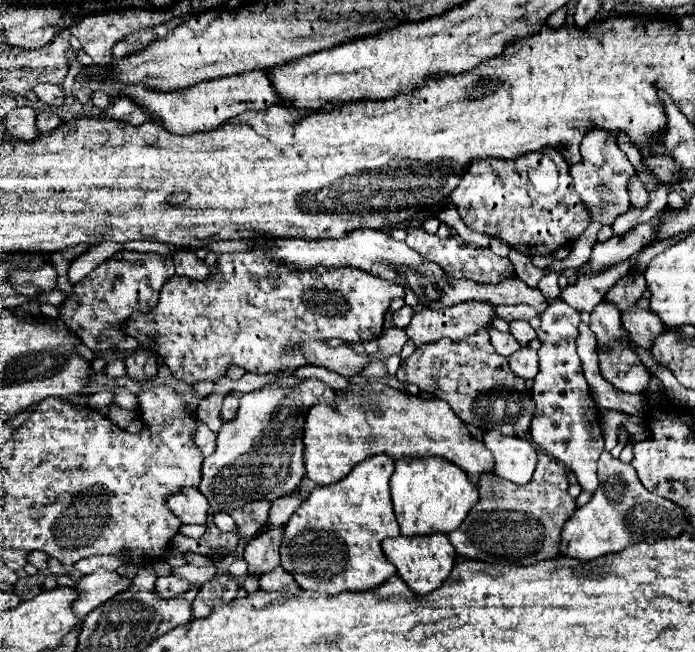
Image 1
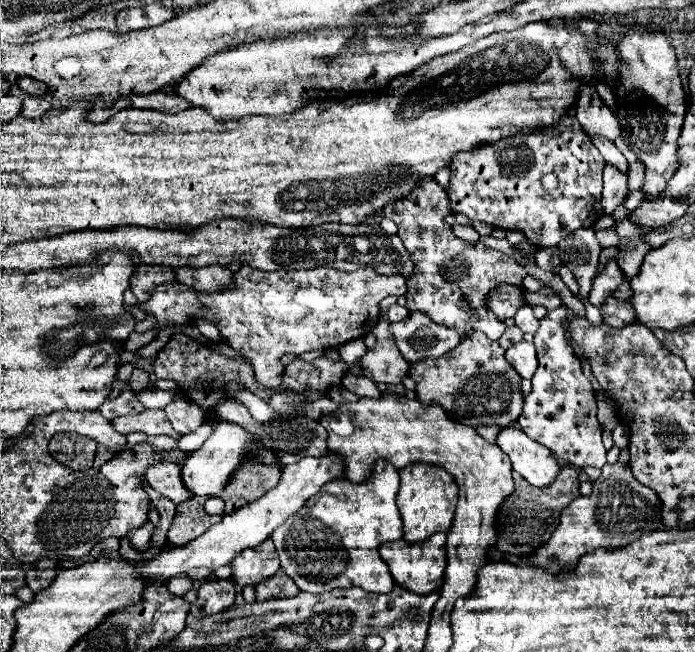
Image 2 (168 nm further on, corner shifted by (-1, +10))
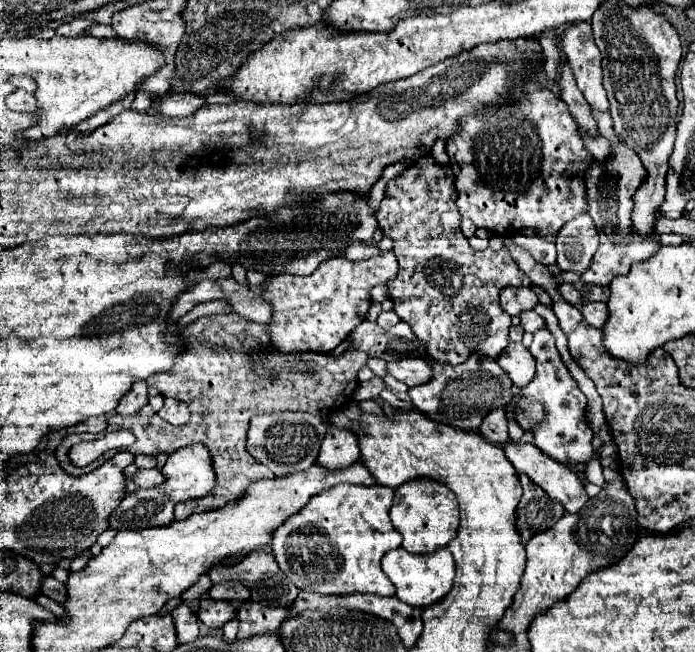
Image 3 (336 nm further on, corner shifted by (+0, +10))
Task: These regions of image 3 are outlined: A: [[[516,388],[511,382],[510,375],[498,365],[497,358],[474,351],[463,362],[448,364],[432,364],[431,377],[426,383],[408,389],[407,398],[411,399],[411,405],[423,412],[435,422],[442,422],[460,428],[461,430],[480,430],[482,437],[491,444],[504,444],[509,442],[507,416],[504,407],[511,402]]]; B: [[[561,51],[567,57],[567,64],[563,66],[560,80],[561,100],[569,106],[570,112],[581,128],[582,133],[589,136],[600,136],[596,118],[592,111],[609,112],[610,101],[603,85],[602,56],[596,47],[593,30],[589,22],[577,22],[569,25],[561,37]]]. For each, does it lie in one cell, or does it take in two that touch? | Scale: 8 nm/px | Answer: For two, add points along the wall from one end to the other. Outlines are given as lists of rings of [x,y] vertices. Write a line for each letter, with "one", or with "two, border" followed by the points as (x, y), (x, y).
A: two, border (503, 409), (494, 409), (481, 422), (479, 429)
B: two, border (567, 64), (572, 72), (575, 84), (593, 110)

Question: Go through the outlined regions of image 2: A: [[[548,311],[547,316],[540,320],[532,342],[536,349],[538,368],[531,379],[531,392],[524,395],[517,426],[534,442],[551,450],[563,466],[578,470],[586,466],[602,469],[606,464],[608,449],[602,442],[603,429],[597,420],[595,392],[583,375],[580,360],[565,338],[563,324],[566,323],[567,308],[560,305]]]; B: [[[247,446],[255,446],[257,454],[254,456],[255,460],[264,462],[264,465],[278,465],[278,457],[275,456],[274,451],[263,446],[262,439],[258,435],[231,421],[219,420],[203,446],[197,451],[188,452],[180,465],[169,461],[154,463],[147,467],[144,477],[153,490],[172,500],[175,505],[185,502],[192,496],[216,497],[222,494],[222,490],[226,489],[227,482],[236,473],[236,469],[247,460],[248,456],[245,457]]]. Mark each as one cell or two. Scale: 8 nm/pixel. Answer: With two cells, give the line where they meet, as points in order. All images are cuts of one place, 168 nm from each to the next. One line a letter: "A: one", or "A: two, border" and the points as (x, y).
A: one
B: two, border (180, 465), (180, 478), (183, 485), (192, 495)

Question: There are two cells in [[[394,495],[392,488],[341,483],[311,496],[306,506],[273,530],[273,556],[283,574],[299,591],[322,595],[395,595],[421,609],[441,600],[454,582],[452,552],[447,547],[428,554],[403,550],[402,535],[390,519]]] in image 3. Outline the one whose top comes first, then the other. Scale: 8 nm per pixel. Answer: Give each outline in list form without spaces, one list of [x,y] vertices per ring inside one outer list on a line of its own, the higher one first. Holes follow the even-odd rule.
[[[341,483],[311,496],[306,506],[273,530],[273,556],[283,574],[299,591],[395,595],[394,584],[381,568],[384,554],[403,542],[390,519],[394,495],[392,488]]]
[[[401,547],[392,549],[382,557],[381,568],[394,584],[395,596],[401,602],[421,609],[446,596],[453,586],[455,577],[454,558],[447,547],[438,548],[435,552],[428,554],[411,554]]]

